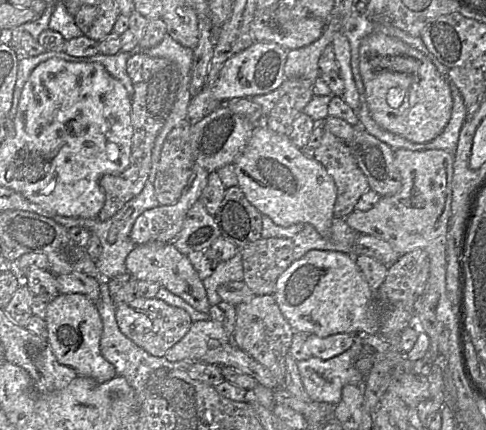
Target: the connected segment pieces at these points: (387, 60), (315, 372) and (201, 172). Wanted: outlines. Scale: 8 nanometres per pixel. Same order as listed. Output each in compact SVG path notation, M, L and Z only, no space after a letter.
M374 30L360 45L359 72L369 113L384 130L414 143L425 143L446 127L453 103L450 83L419 50Z
M354 343L349 350L327 360L310 357L309 359L298 361L297 368L309 399L336 405L341 400L344 386L348 384L361 385L375 363L375 355L369 355L361 352L361 350L362 346Z
M194 165L191 177L179 200L172 205L160 205L141 213L136 219L130 237L136 245L148 242L173 242L181 231L189 209L200 198L210 172Z

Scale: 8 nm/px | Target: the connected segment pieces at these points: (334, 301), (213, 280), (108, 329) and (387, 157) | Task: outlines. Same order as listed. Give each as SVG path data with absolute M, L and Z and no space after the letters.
M308 251L278 277L273 296L294 333L319 337L338 333L388 337L400 334L407 326L414 324L414 308L413 312L408 312L403 307L382 307L355 257L340 251Z
M240 251L231 259L220 261L213 273L202 280L211 306L222 301L217 294L217 288L221 284L243 281L243 275L242 254Z
M101 276L96 277L99 279L99 284L100 284L100 298L98 301L95 303L96 308L100 314L100 317L102 319L103 323L103 331L102 331L102 336L100 339L100 352L102 356L109 362L111 363L116 371L116 375L124 377L129 385L133 388L136 396L136 401L138 403L138 414L139 414L139 407L141 406L141 402L143 401L143 392L146 386L146 383L148 381L149 376L153 371L155 371L158 368L165 367L169 369L178 369L178 370L183 370L183 371L188 371L190 365L192 362L186 361L186 360L181 360L177 362L171 362L163 357L156 357L152 356L149 354L147 351L136 345L132 340L130 340L128 337L126 337L121 330L119 329L117 322L116 322L116 317L115 317L115 312L116 312L116 305L113 303L113 301L110 298L110 294L108 291L108 285L107 281L108 279L103 278Z
M360 124L354 125L354 127L355 131L351 140L345 142L350 148L359 168L367 177L370 190L377 192L380 196L396 194L402 188L402 178L394 163L394 150L367 133Z

